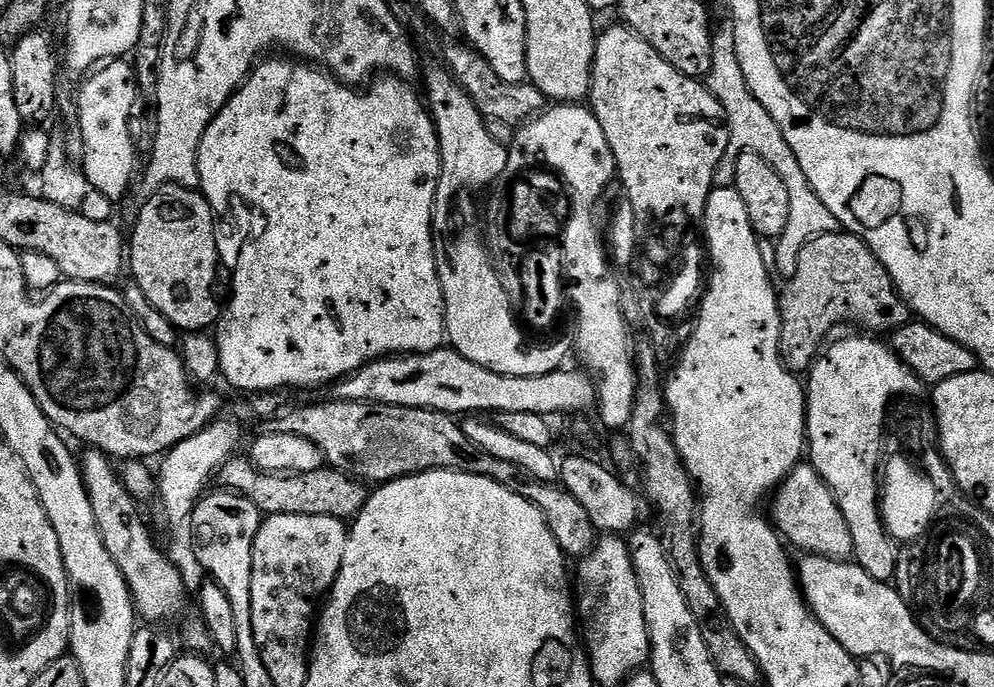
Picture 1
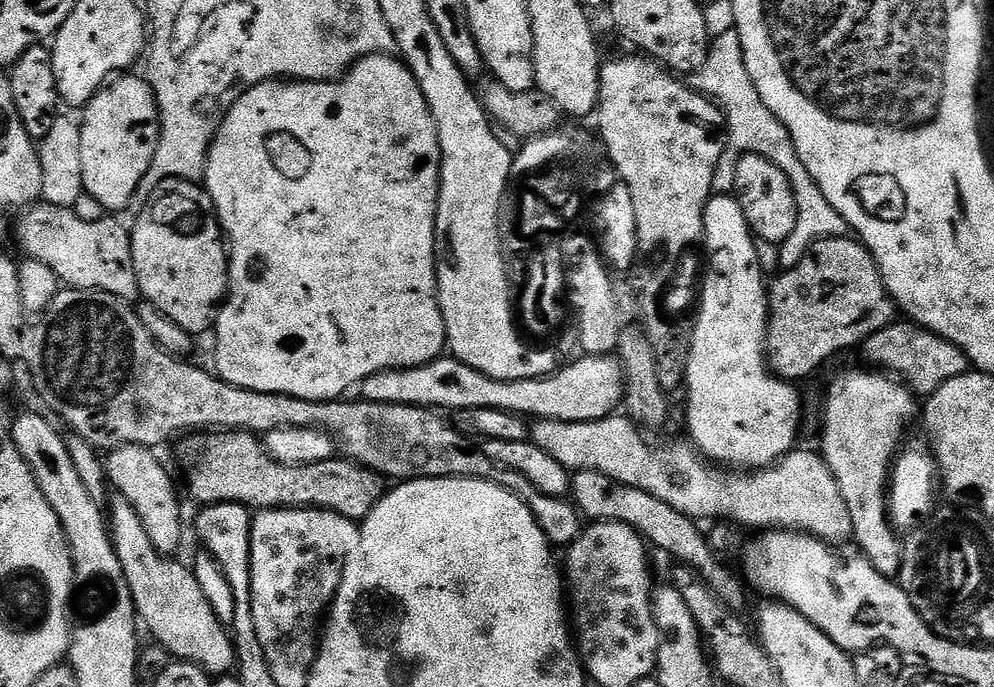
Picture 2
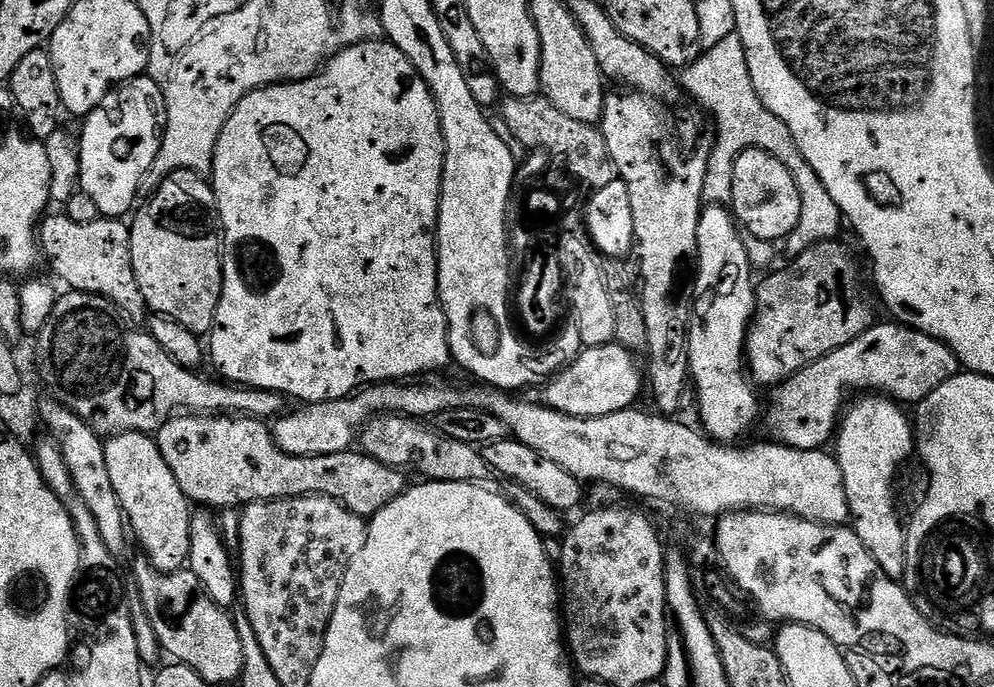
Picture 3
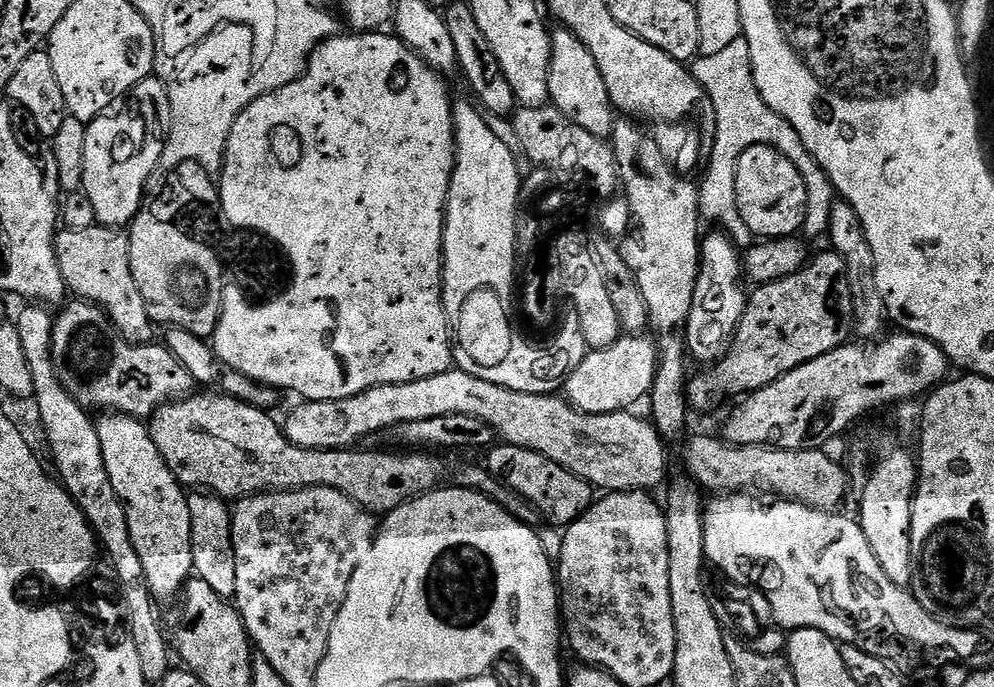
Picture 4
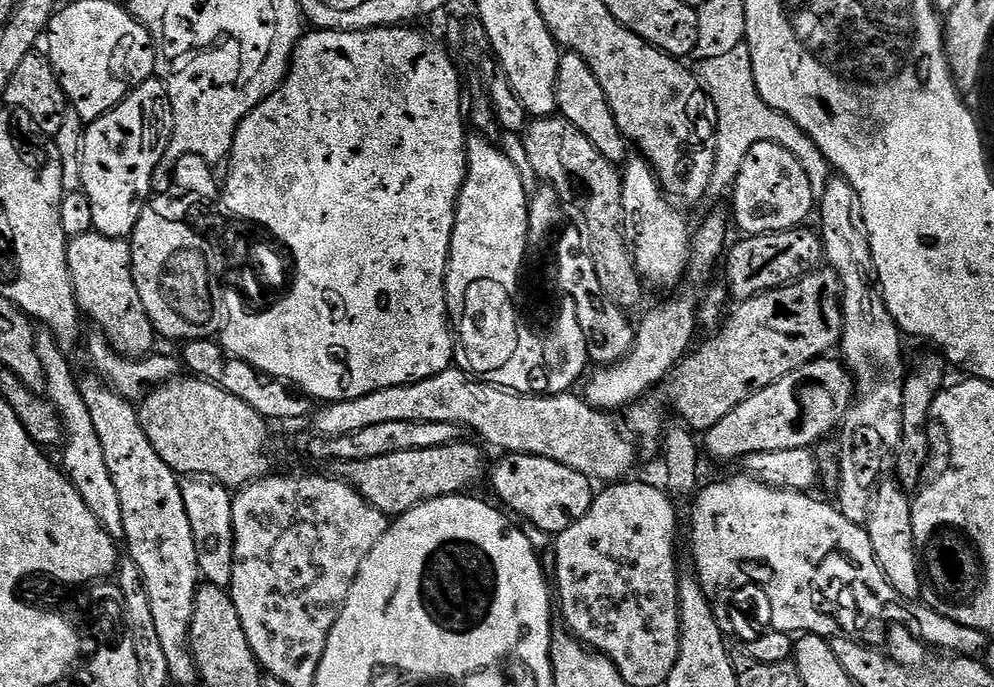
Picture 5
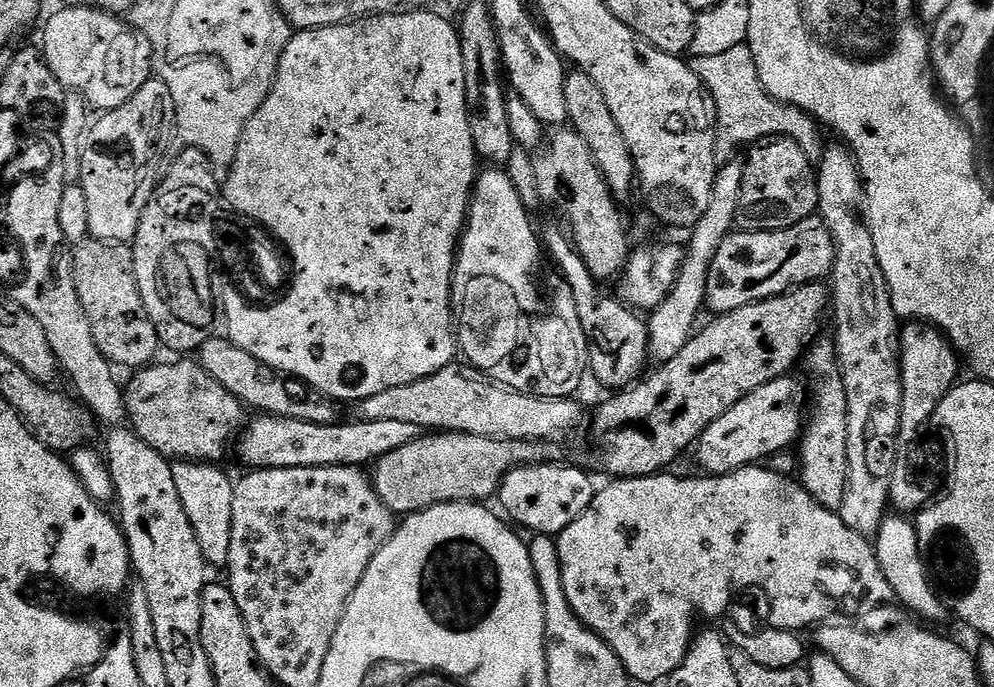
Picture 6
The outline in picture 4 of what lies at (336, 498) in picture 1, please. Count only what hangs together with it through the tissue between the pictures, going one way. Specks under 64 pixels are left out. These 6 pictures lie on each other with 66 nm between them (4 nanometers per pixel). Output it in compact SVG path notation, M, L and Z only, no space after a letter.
M204 390L201 396L197 394L189 394L179 400L171 401L163 404L152 417L150 417L150 431L154 438L154 446L158 446L158 454L162 454L162 458L166 458L166 466L170 466L170 470L176 475L176 481L182 486L187 486L192 490L203 490L213 496L223 498L228 502L243 500L245 496L255 496L258 492L293 492L299 488L329 488L330 490L338 490L342 494L346 494L346 498L353 500L360 508L373 514L387 514L393 512L398 506L408 504L412 500L417 500L419 496L426 492L435 492L441 487L444 476L444 464L439 460L439 455L425 454L420 450L408 450L403 456L400 452L356 452L355 447L335 448L334 450L310 450L302 446L294 446L286 438L283 427L263 408L255 408L241 400L235 400L234 397L227 394L219 394L215 396L215 391Z

